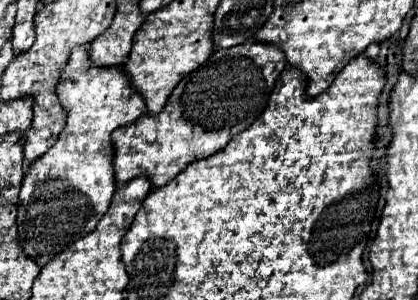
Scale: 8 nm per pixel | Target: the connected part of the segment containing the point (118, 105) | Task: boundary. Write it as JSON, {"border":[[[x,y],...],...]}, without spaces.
{"border":[[[77,47],[71,51],[67,65],[61,71],[61,79],[57,83],[57,99],[67,113],[67,123],[59,133],[57,143],[33,161],[23,177],[19,205],[17,205],[17,231],[19,231],[19,245],[29,259],[33,259],[39,267],[47,265],[55,255],[65,251],[77,239],[89,235],[105,211],[109,209],[111,197],[115,193],[115,175],[113,175],[113,147],[111,147],[111,133],[127,123],[133,123],[137,117],[145,113],[145,103],[129,85],[127,75],[123,75],[121,67],[101,69],[89,61],[87,47]]]}

